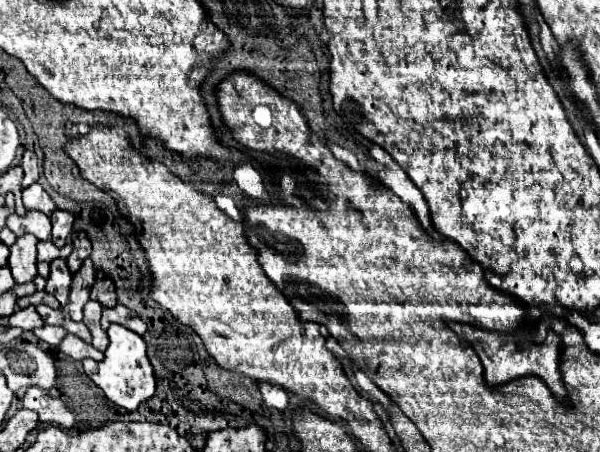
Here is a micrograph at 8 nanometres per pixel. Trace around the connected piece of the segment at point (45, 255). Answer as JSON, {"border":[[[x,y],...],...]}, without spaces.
{"border":[[[38,242],[38,274],[48,278],[48,266],[54,258],[64,258],[66,252],[56,248],[52,242]]]}

